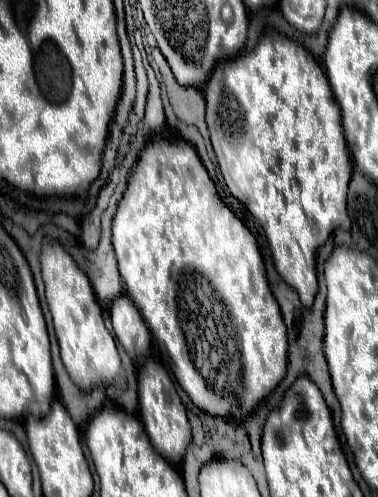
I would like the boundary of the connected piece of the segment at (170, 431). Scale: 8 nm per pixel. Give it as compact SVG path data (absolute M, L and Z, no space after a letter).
M148 359L138 369L138 399L140 399L140 413L144 429L154 445L154 449L172 465L182 463L184 453L192 441L190 423L186 417L186 409L180 403L180 397L176 393L176 387L168 375L168 371L154 359Z

